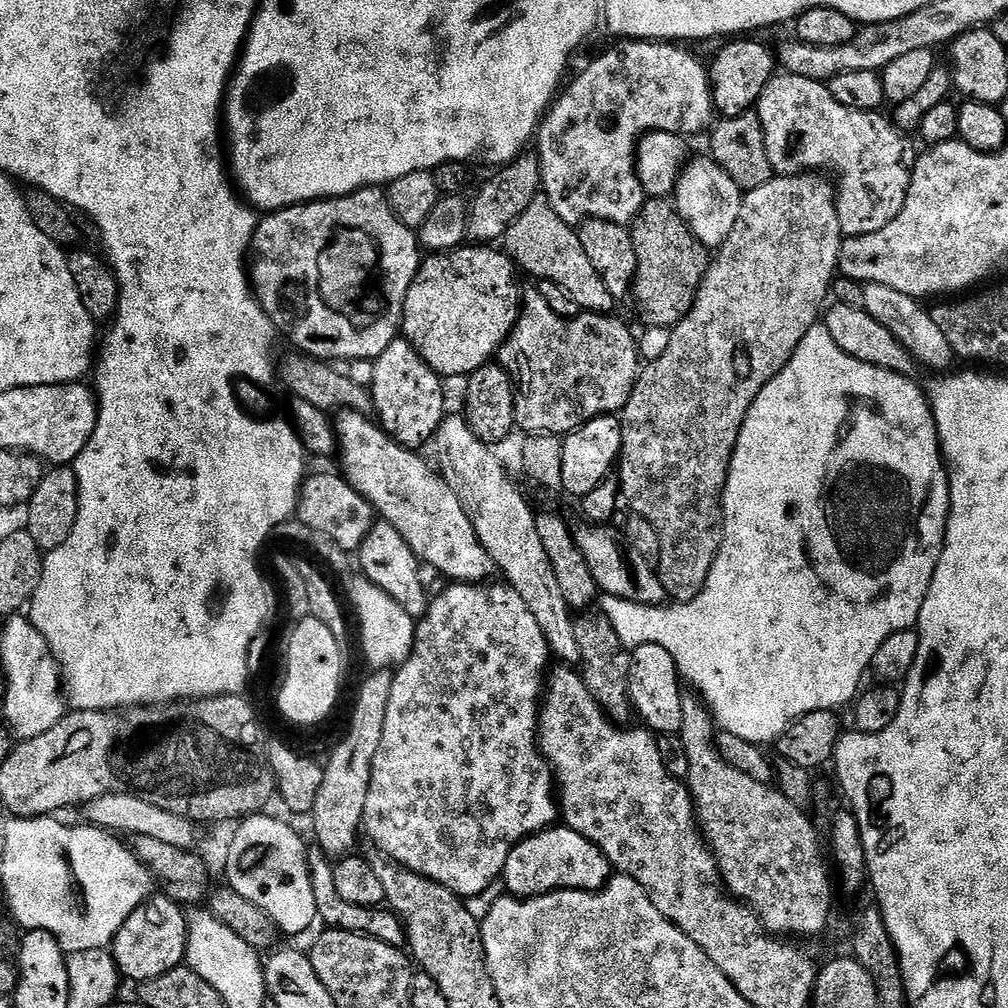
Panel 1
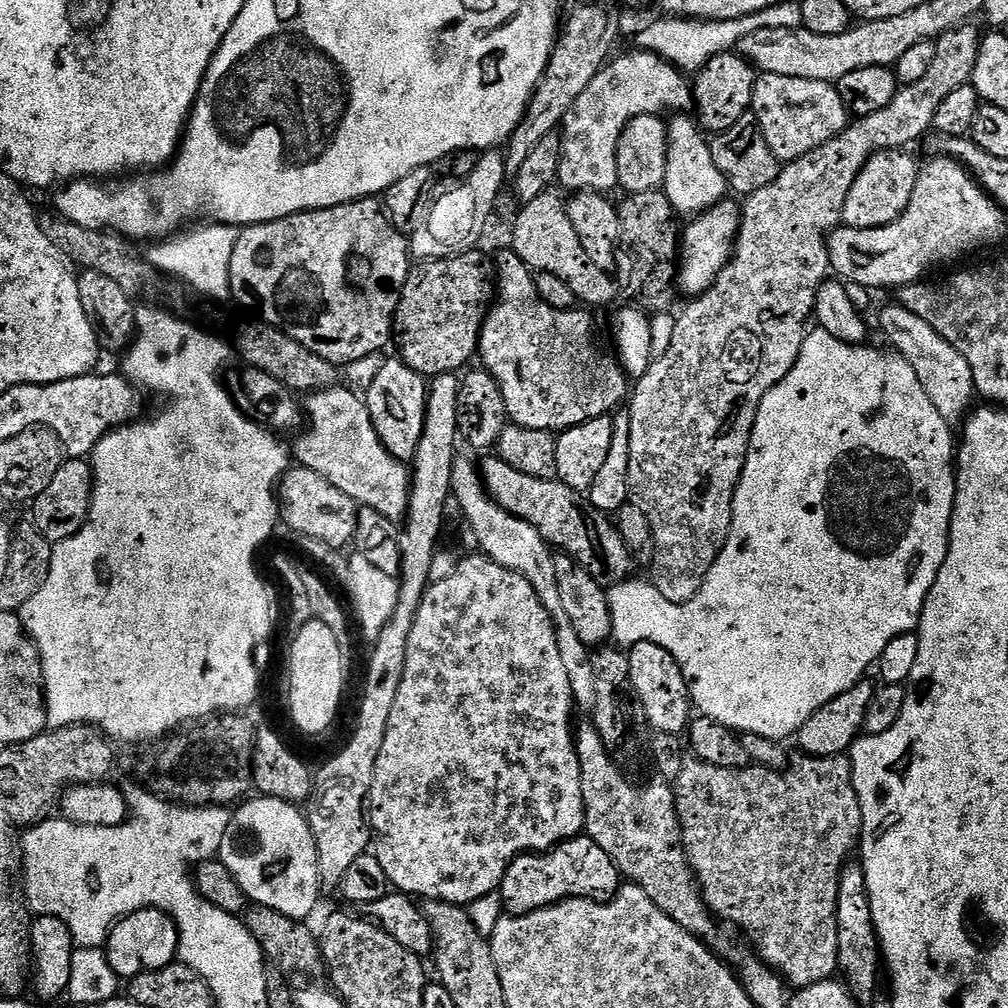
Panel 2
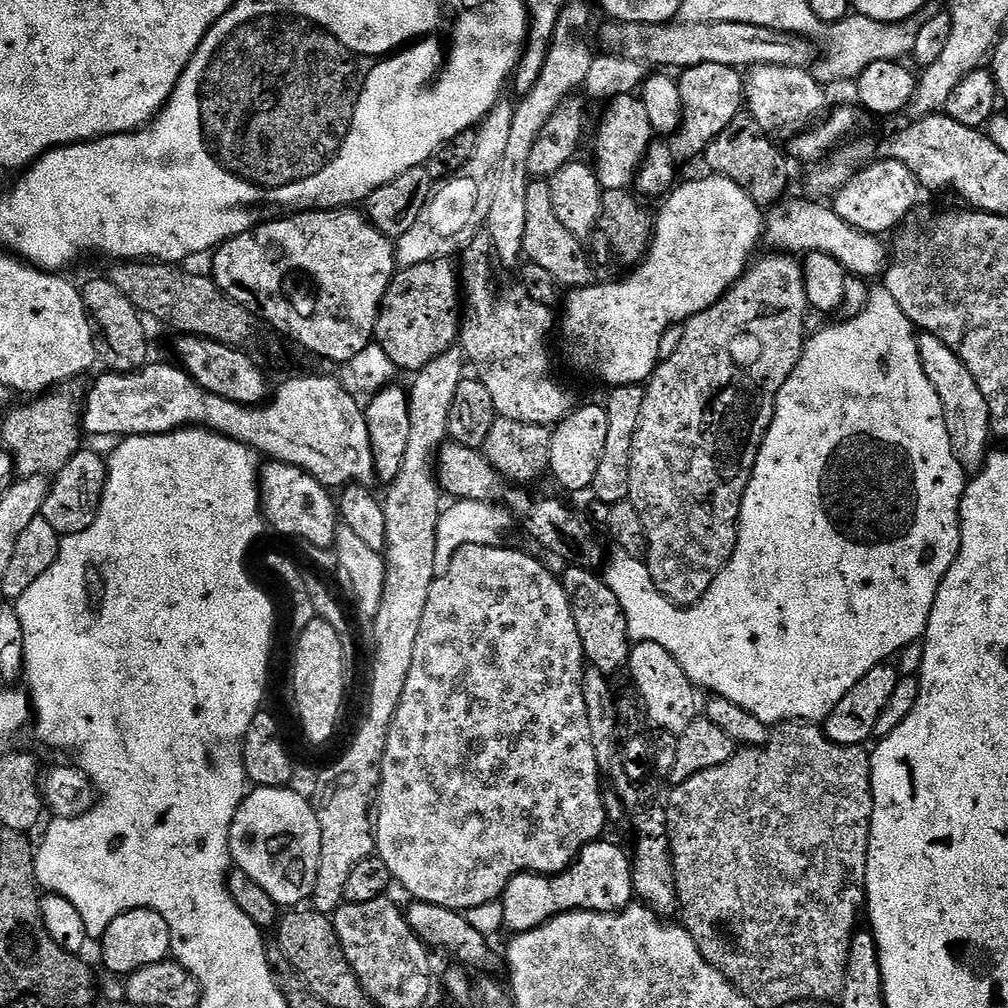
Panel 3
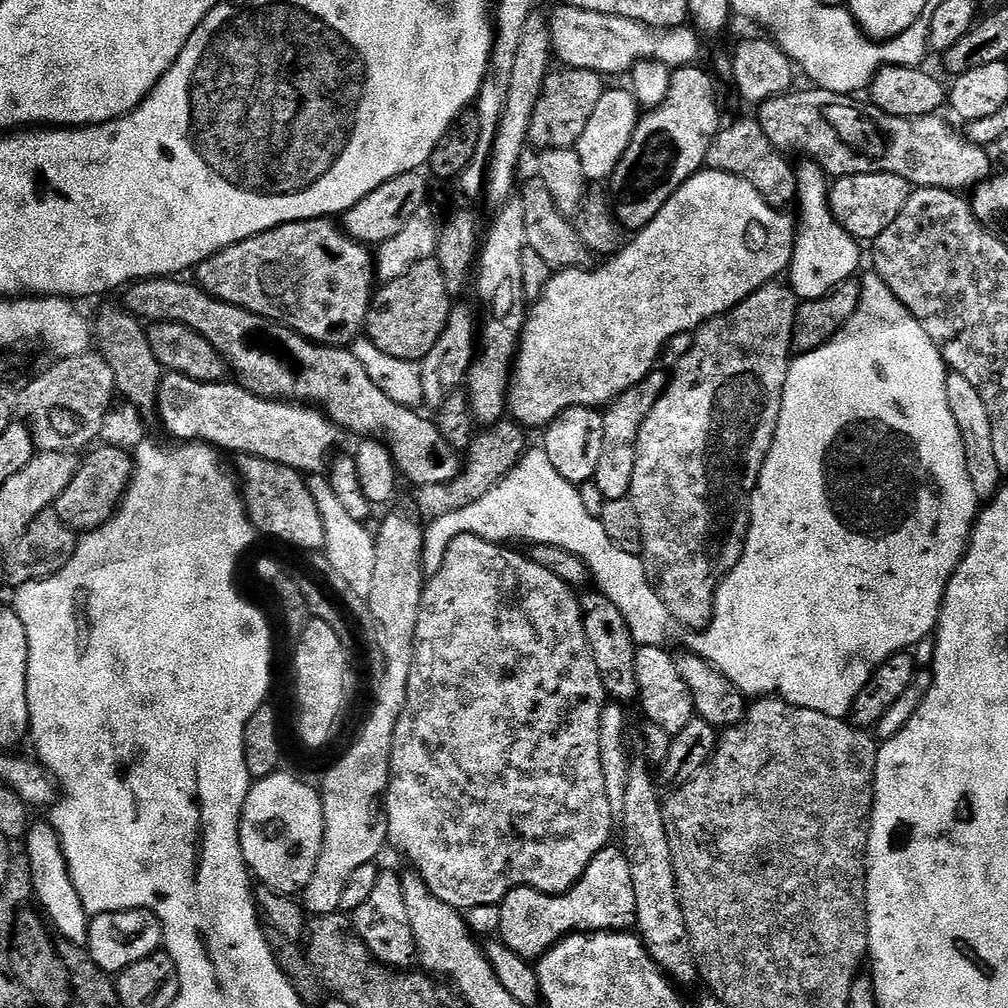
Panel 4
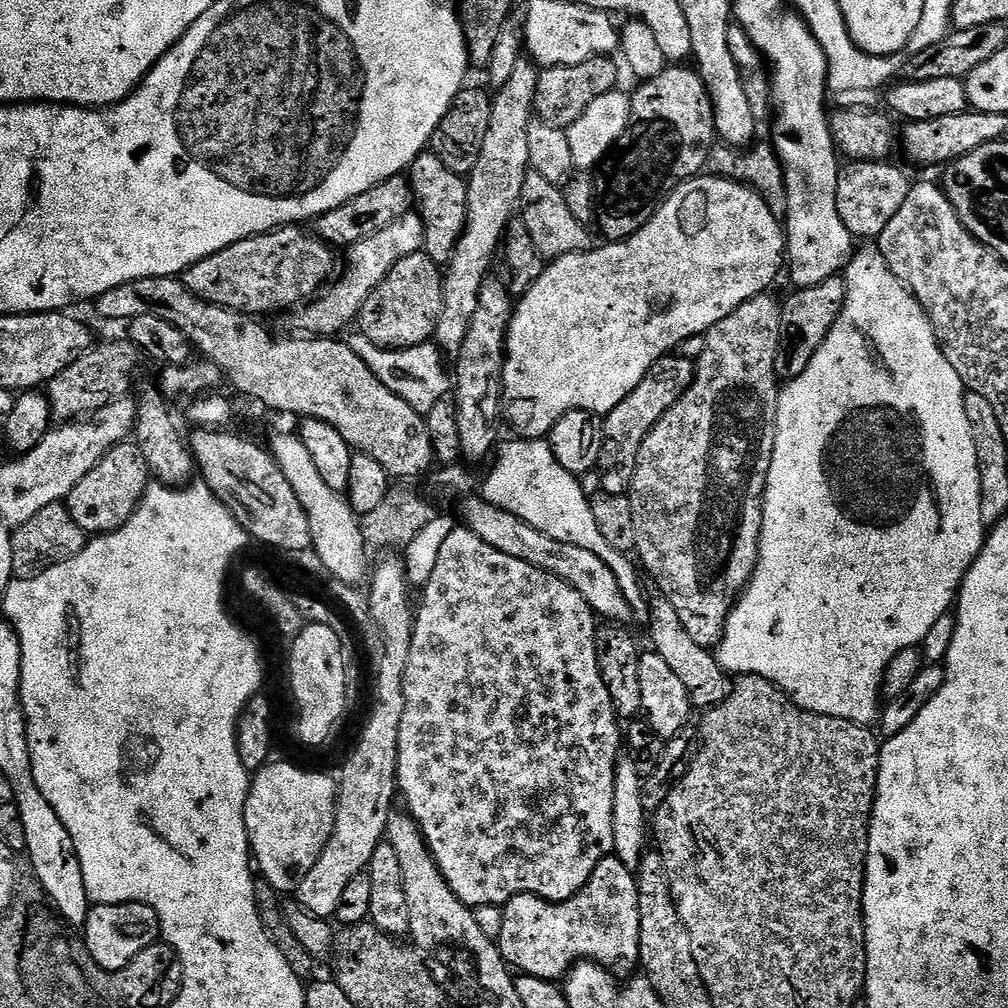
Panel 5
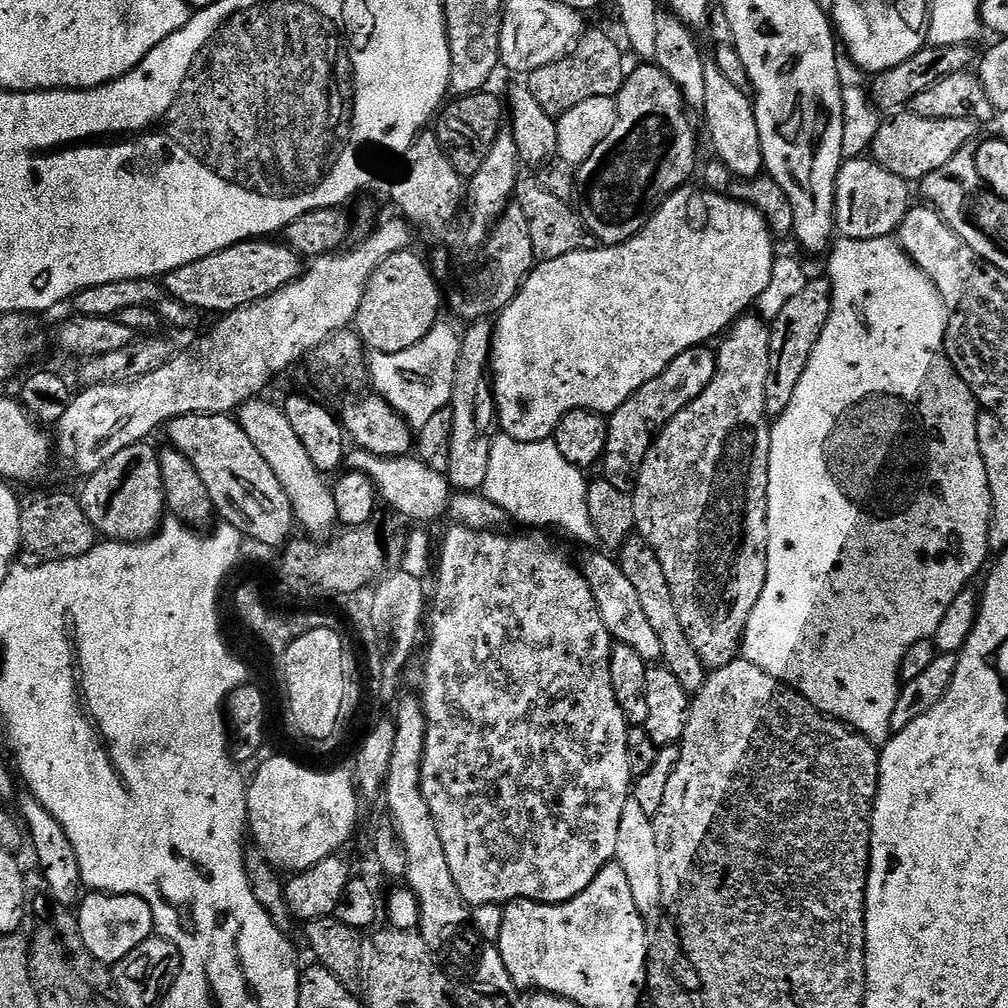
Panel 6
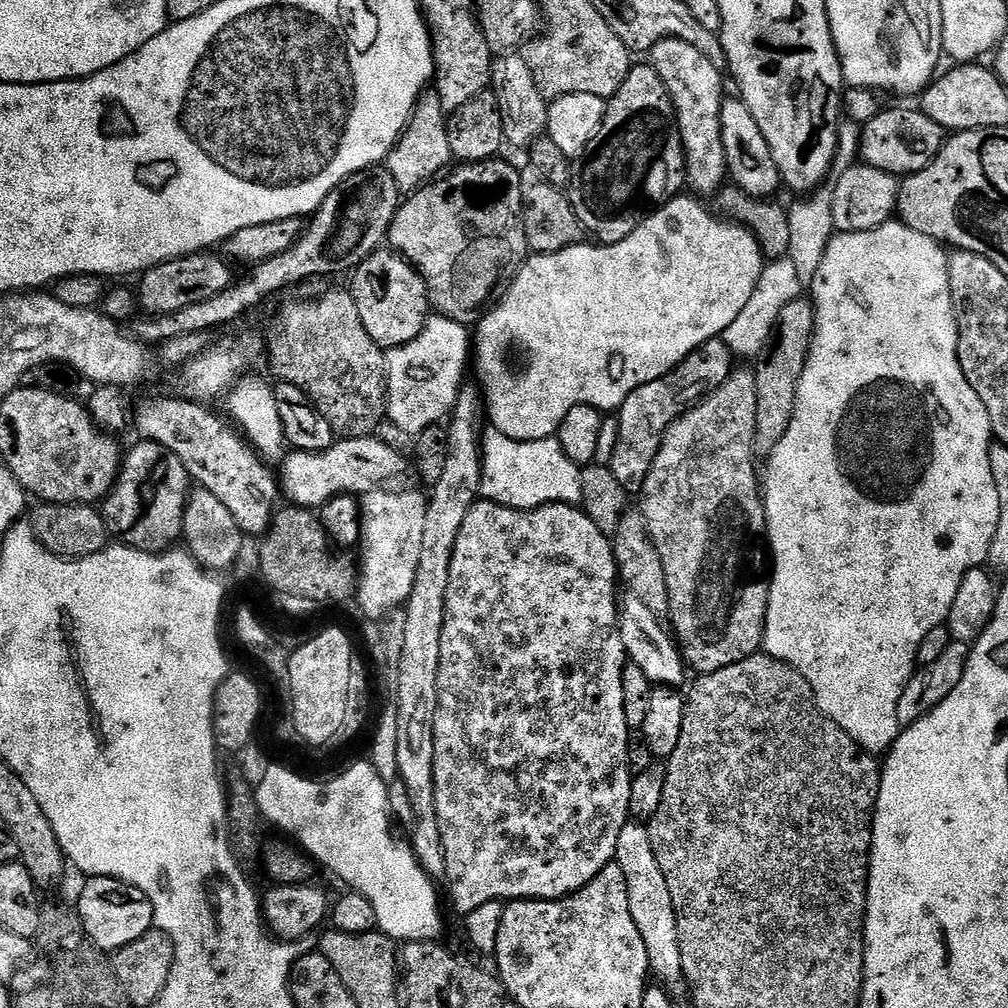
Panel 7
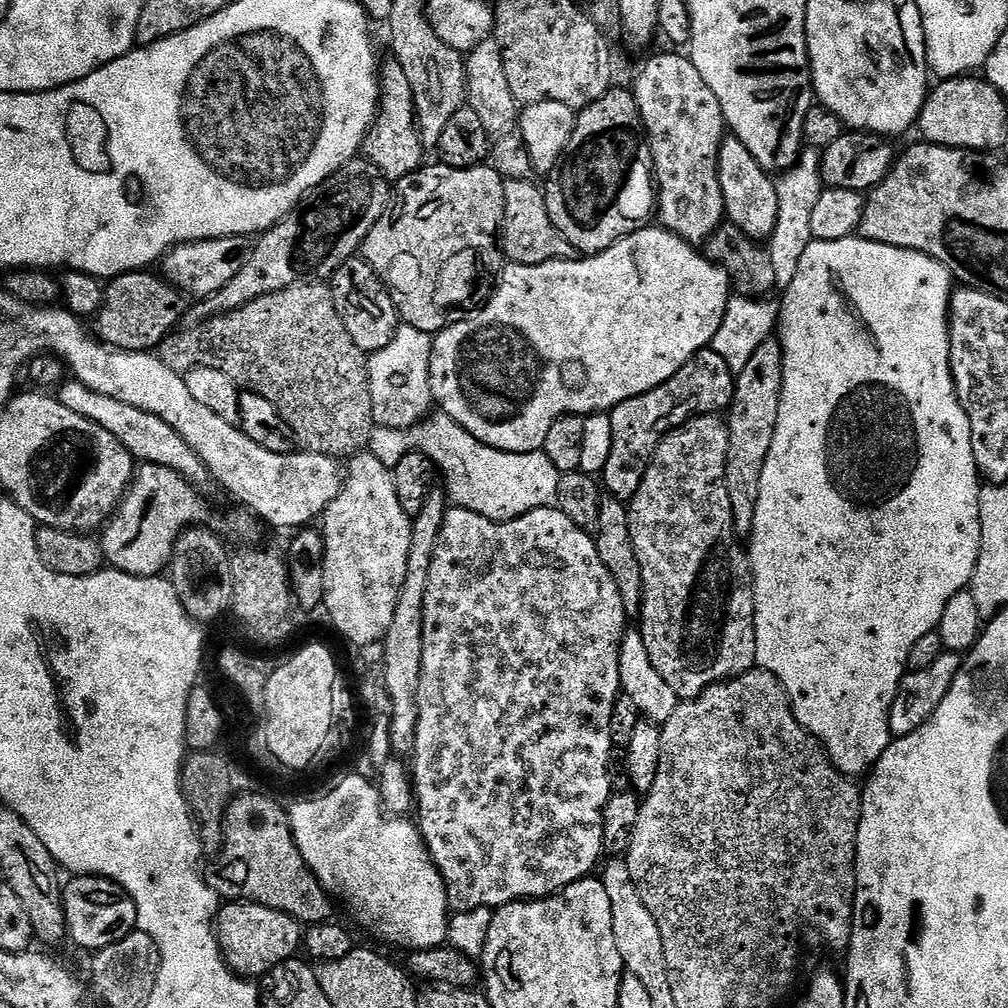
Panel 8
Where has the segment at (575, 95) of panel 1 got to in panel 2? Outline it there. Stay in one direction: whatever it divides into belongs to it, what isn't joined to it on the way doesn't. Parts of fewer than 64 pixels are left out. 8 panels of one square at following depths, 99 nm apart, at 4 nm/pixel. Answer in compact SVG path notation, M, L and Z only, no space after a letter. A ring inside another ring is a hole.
M631 50L625 56L617 55L615 58L609 59L608 63L605 64L604 69L602 69L598 74L594 74L594 82L590 82L590 86L586 86L586 91L580 95L578 102L574 102L574 106L570 106L570 110L564 115L564 122L562 125L562 147L560 150L560 174L558 177L559 187L567 190L569 193L575 194L577 192L598 192L601 194L611 193L611 188L614 189L619 185L620 178L618 176L618 146L622 134L626 130L626 126L634 118L639 116L659 116L663 117L664 112L667 114L675 113L677 110L688 110L693 107L694 104L694 88L690 83L689 77L685 73L681 72L680 69L674 67L674 65L669 62L669 60L664 60L658 54L653 52L641 52L639 50Z

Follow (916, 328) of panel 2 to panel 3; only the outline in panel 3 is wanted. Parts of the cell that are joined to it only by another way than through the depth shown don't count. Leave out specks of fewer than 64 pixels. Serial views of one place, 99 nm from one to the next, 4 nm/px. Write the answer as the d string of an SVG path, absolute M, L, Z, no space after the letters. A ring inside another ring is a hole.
M924 334L919 337L920 361L926 378L930 378L930 386L938 394L942 402L942 410L946 418L946 430L950 434L950 442L954 446L954 458L964 467L965 473L975 474L984 466L984 459L990 451L990 410L986 406L986 398L982 398L982 390L978 390L978 382L974 382L974 374L966 370L966 366L938 338Z

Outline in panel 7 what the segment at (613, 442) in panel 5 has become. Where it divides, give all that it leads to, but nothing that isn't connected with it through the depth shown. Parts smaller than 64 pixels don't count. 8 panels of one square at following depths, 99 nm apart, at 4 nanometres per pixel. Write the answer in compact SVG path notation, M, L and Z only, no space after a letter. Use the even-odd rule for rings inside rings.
M717 338L694 350L678 367L670 370L670 374L654 382L646 382L646 386L638 386L638 390L634 390L634 394L630 394L630 398L626 398L626 402L622 402L618 409L620 417L616 420L616 445L612 448L610 475L618 478L618 482L623 485L627 485L628 480L635 476L647 476L660 449L660 439L668 427L684 415L689 406L720 389L722 382L726 382L734 370L732 360L734 353L723 339Z

